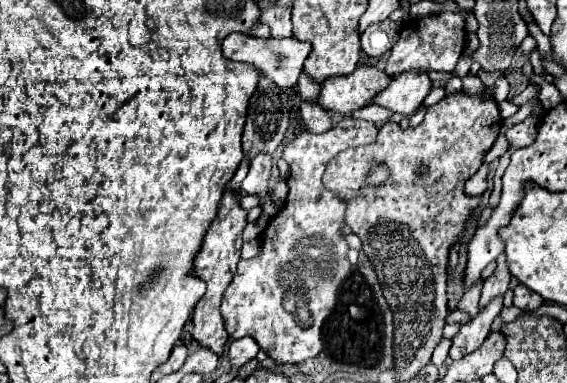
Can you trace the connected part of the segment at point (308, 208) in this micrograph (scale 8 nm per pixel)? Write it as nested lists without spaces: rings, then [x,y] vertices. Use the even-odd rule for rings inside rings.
[[[344,118],[338,122],[332,130],[322,134],[310,134],[302,132],[292,142],[286,144],[282,158],[290,164],[290,176],[288,176],[288,198],[286,204],[278,210],[278,214],[268,222],[266,230],[262,232],[262,250],[258,256],[250,260],[240,260],[238,270],[234,274],[234,280],[226,288],[220,304],[220,314],[224,320],[224,328],[228,332],[228,338],[236,340],[240,336],[254,338],[260,348],[272,358],[276,364],[302,364],[308,358],[314,358],[322,350],[322,324],[336,308],[336,298],[342,282],[348,278],[352,266],[346,258],[348,244],[342,234],[346,222],[346,202],[338,198],[334,192],[326,190],[322,184],[322,174],[326,170],[326,164],[336,156],[336,152],[342,152],[350,146],[366,146],[376,140],[378,128],[372,122]]]

